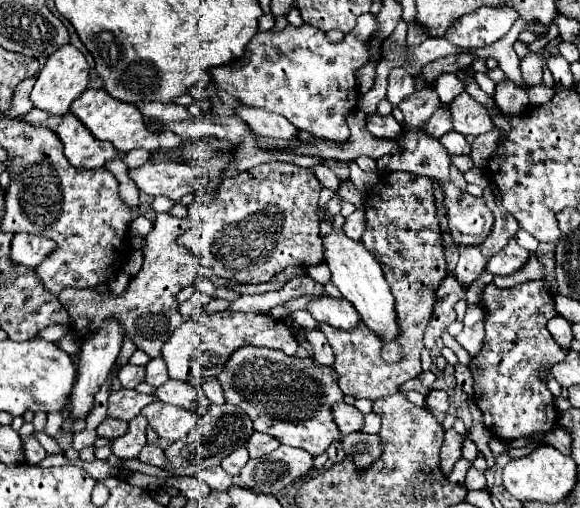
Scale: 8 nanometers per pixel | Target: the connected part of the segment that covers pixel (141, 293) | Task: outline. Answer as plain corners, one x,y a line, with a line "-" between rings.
168,212
156,214
154,228
146,236
146,242
142,248
144,264
138,276
130,280
122,296
112,296
112,292
98,294
94,290
64,288
64,292
60,292
58,298
72,318
74,334
78,338
86,338
86,334
92,334
104,324
106,316
112,316
122,322
122,326
126,328
126,334
134,340
134,344
140,350
144,350
150,358
158,358
162,344
170,338
174,328
180,326
180,322
184,322
184,316
180,316
178,312
178,302
174,294
178,294
188,284
192,284
196,278
208,274
208,270
198,264
192,252
188,248
182,248
182,244
178,244
178,236
182,236
186,228
190,228
188,218
176,218

